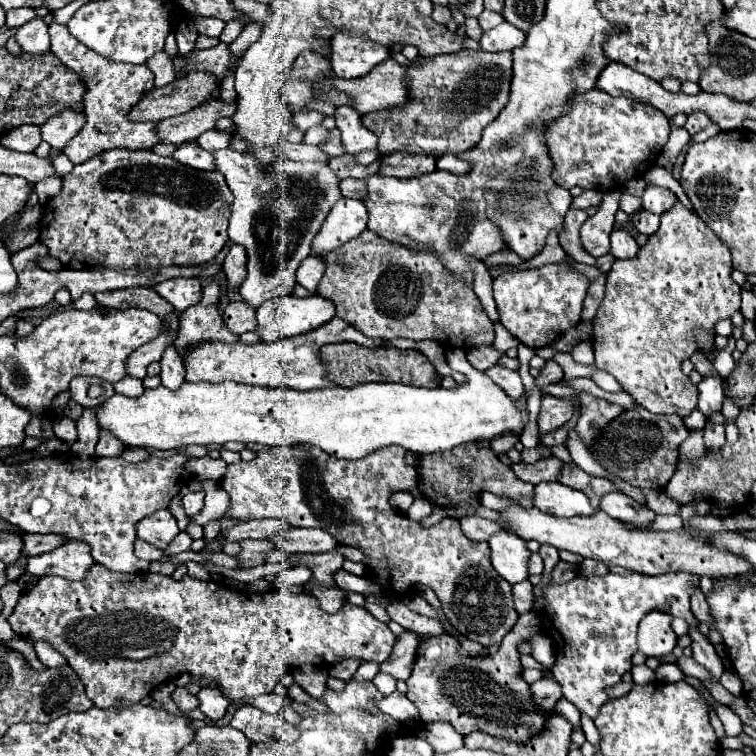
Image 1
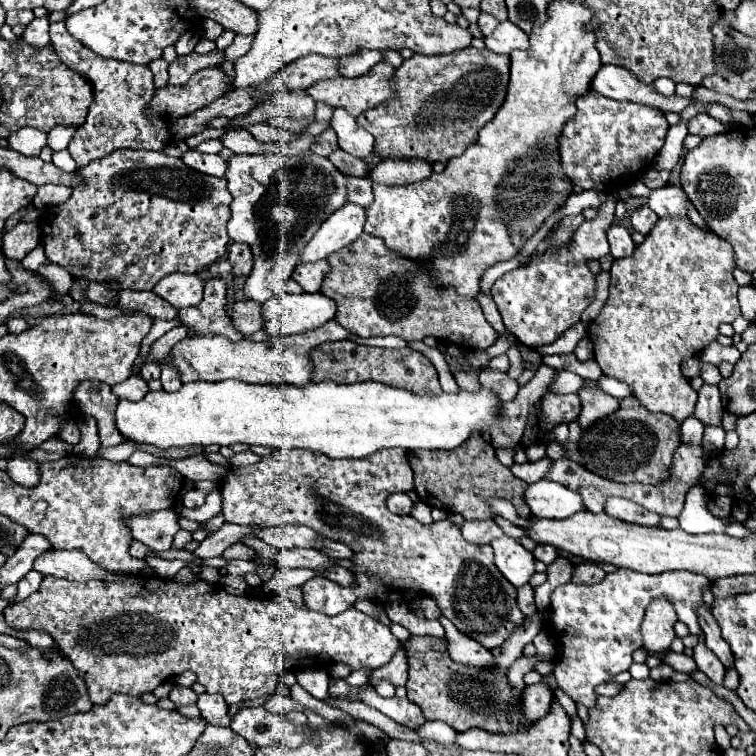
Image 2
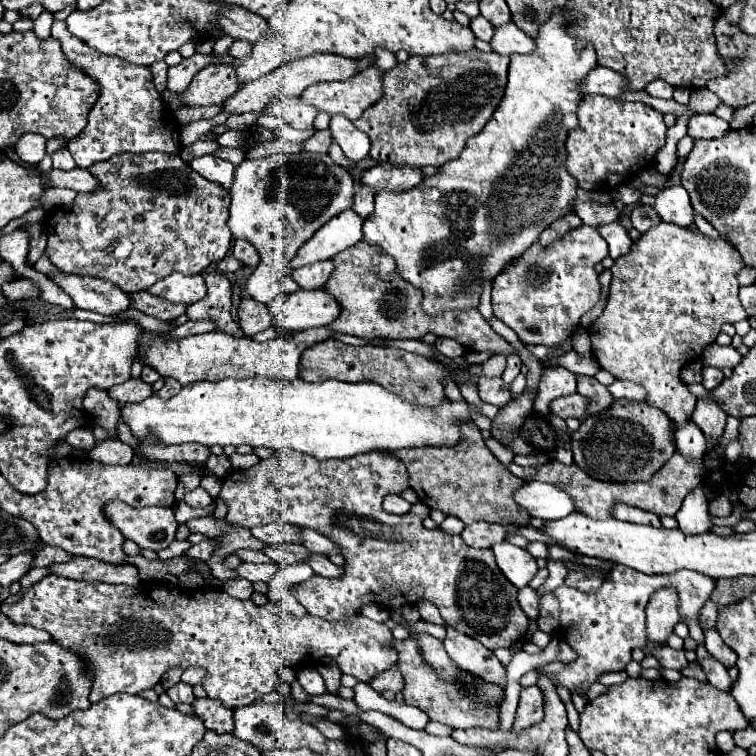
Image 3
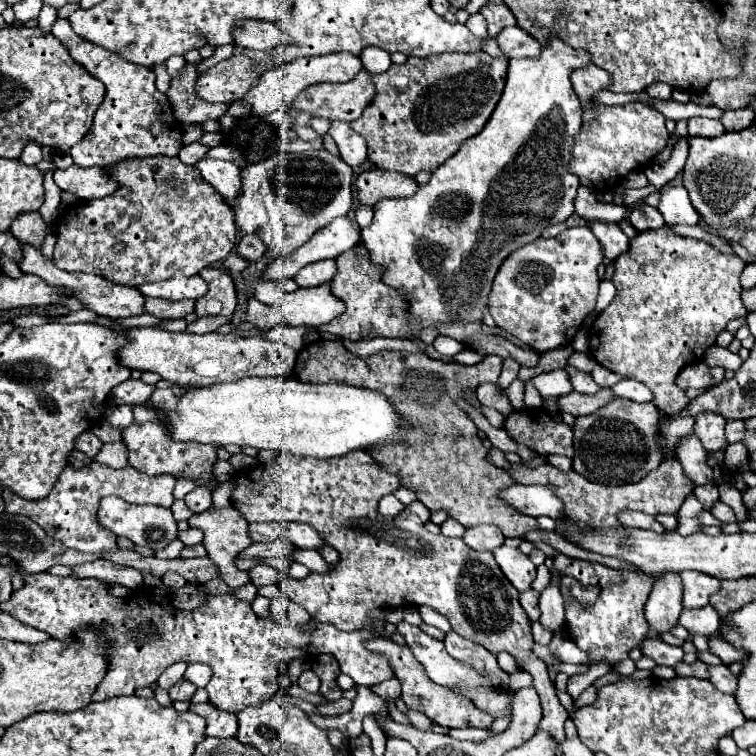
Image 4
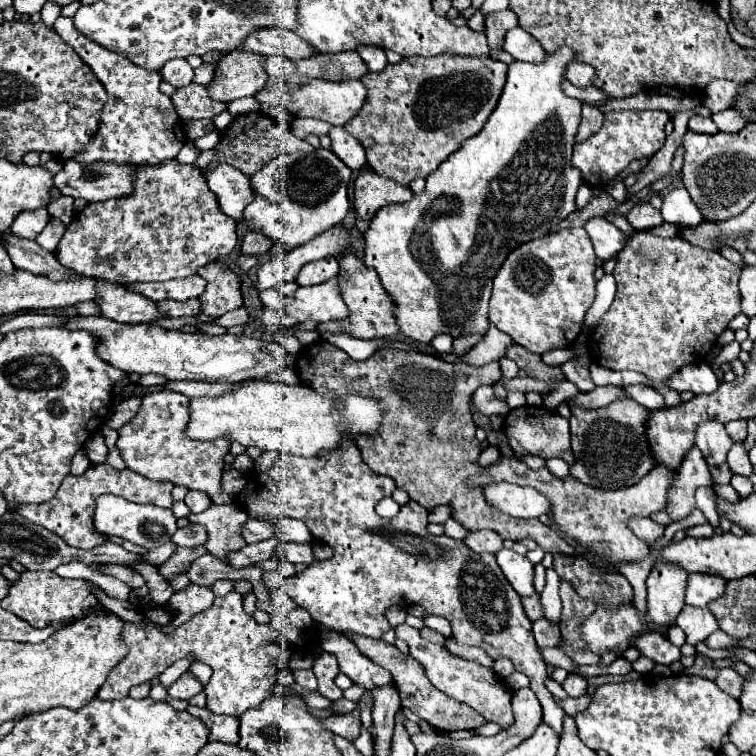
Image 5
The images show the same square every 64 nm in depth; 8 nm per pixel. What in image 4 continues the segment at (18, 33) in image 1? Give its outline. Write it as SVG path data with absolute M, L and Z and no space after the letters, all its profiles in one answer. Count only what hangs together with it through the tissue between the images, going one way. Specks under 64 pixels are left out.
M44 6L44 8L40 10L40 16L38 16L38 28L40 28L44 34L48 34L48 32L52 30L54 20L56 20L56 10L50 8L50 6Z

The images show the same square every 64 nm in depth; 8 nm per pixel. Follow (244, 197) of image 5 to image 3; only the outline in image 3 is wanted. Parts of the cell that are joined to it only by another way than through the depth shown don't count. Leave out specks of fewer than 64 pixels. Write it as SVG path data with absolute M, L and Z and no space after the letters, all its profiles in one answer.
M198 156L190 160L190 168L202 174L208 180L214 180L222 184L224 188L232 186L232 176L234 176L234 164L226 162L216 156Z

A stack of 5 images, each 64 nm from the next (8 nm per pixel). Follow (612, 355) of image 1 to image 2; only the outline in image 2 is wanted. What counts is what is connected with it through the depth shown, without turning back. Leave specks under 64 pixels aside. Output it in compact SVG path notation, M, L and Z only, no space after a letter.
M660 218L630 258L614 260L610 270L610 296L600 310L600 318L596 316L588 326L594 360L600 364L602 372L626 382L640 404L650 412L670 414L678 422L684 422L694 412L698 392L682 376L680 364L682 360L700 354L704 346L716 340L722 322L730 324L740 314L738 284L732 276L734 268L732 246L726 240L720 240L712 230L696 226L690 218Z

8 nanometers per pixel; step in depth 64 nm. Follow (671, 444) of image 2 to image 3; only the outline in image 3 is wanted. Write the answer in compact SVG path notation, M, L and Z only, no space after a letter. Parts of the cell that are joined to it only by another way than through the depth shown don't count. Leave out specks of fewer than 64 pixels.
M616 400L612 408L608 408L604 414L590 416L582 422L580 430L572 434L572 450L574 450L574 462L592 478L604 480L604 482L644 482L652 480L652 476L672 458L676 452L674 444L674 424L668 420L668 416L656 408L652 408L646 402L636 400Z

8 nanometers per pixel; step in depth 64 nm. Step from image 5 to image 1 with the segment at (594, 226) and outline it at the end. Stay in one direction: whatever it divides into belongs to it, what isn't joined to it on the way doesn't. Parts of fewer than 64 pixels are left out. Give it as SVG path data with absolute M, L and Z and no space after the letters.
M614 230L612 236L610 236L610 242L612 242L610 254L614 258L634 258L638 254L638 250L640 250L636 240L624 230Z

